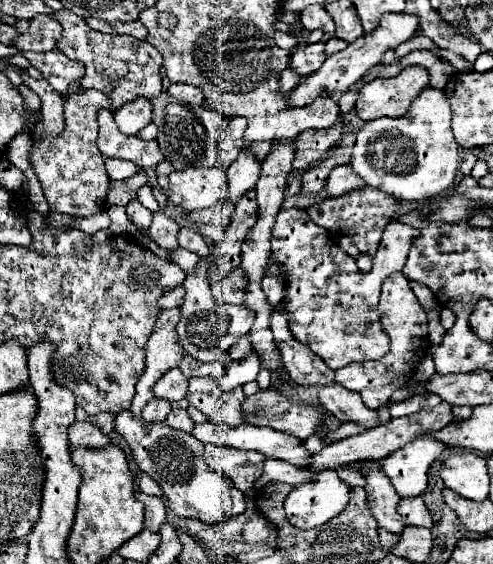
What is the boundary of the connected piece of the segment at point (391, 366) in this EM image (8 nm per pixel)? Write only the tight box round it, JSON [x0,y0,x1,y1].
[336,273,428,409]

